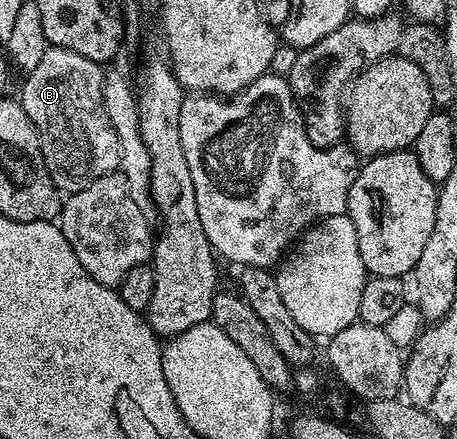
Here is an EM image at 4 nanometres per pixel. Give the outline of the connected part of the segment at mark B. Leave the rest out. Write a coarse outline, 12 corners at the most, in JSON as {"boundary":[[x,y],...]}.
{"boundary":[[50,46],[19,101],[58,192],[120,168],[102,64]]}

